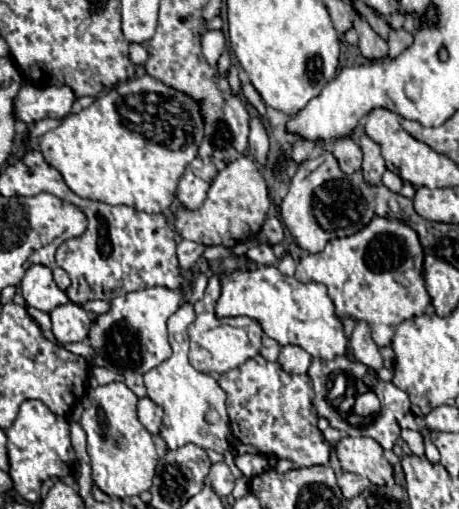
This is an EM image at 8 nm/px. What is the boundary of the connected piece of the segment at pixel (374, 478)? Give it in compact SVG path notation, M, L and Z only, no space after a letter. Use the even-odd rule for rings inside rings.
M344 436L336 444L336 456L342 470L364 476L372 484L386 484L392 480L392 466L374 438Z

